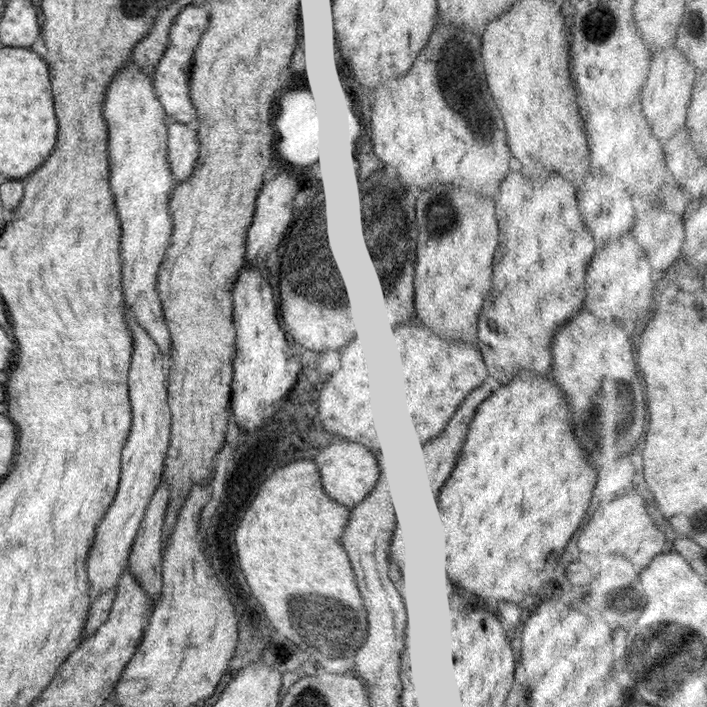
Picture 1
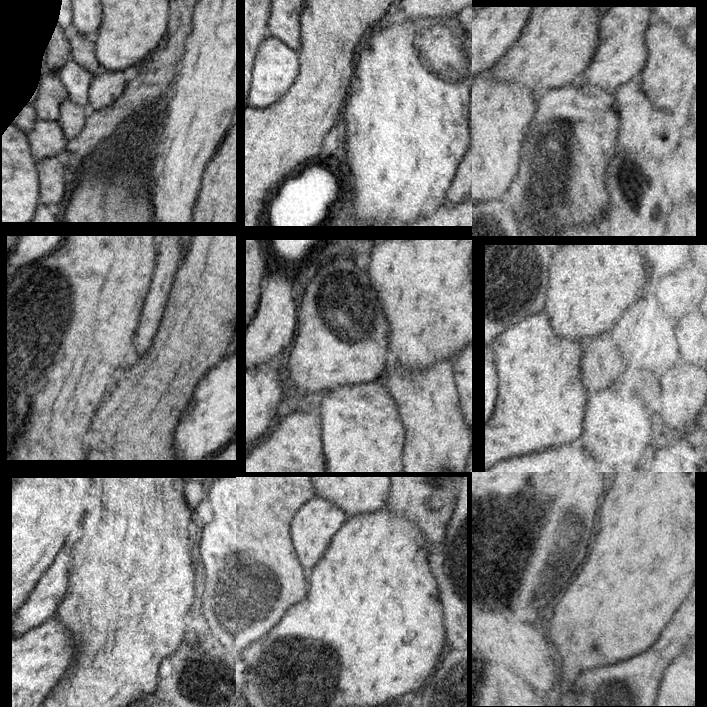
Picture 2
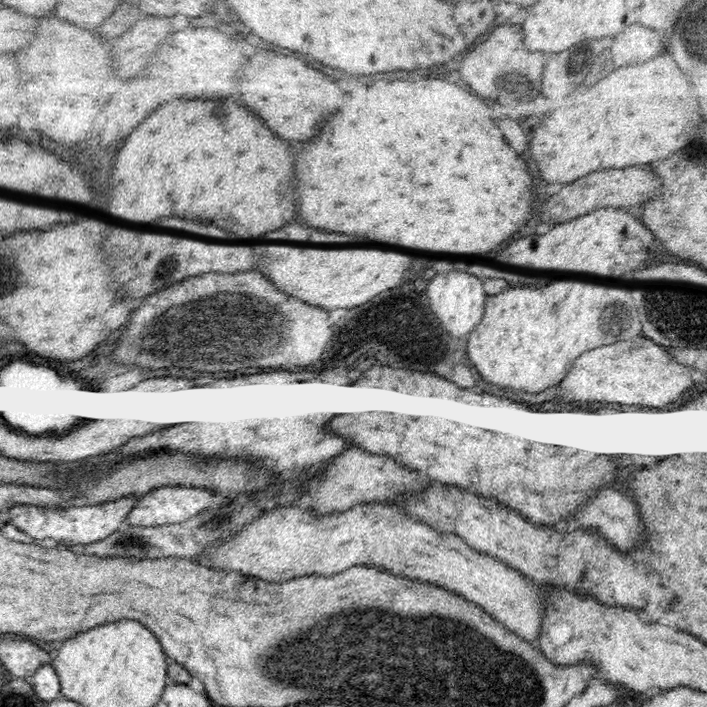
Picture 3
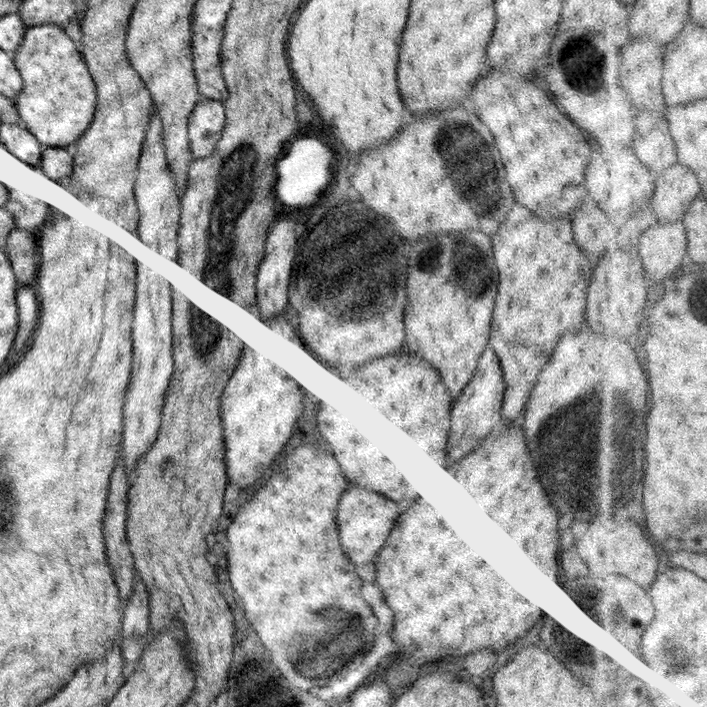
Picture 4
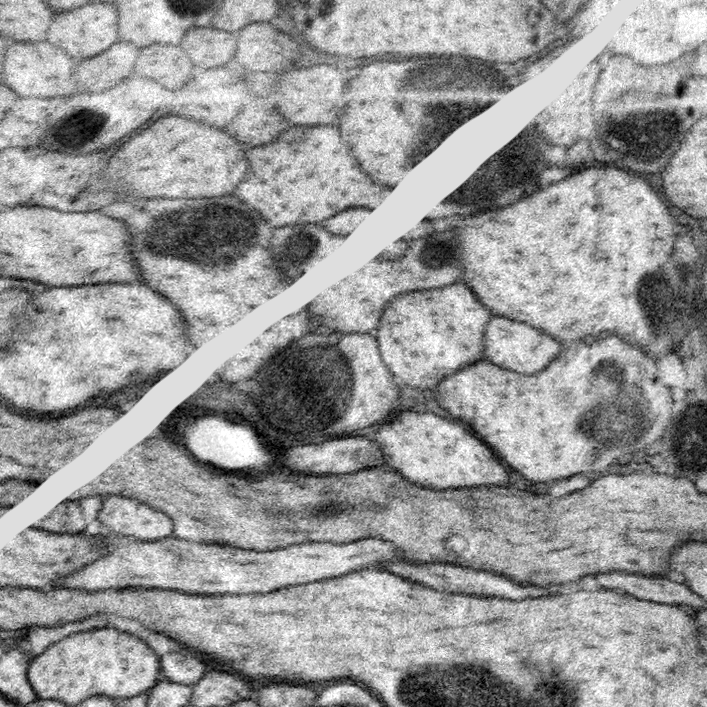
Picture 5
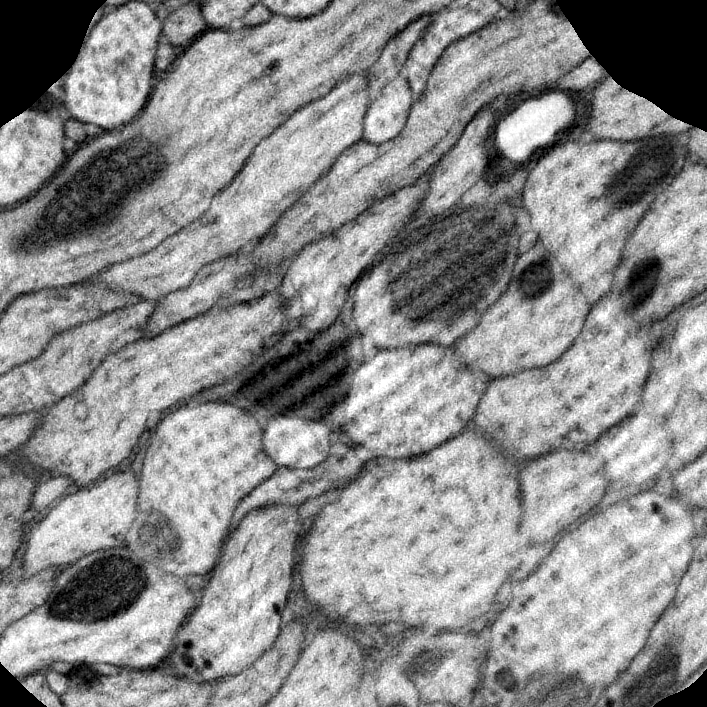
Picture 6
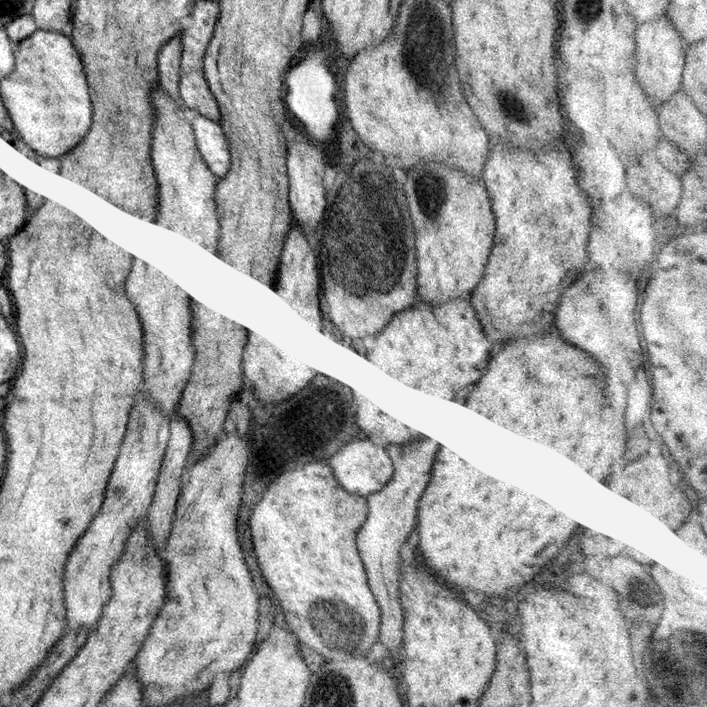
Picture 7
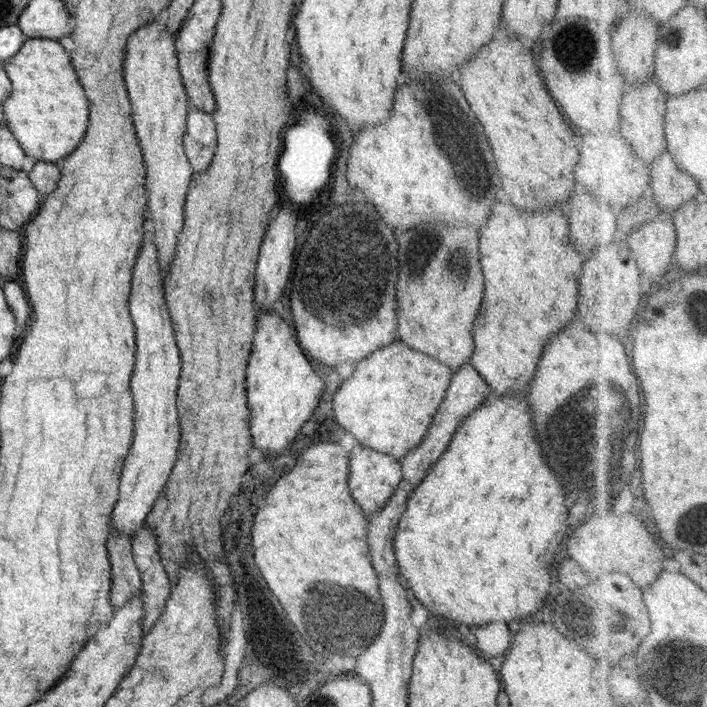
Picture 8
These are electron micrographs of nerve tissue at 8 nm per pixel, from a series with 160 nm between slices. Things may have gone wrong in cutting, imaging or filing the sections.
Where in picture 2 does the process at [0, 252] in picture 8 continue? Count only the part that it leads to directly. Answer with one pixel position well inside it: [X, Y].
[53, 173]

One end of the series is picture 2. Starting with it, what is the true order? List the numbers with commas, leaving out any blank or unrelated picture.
2, 5, 4, 8, 1, 7, 6, 3

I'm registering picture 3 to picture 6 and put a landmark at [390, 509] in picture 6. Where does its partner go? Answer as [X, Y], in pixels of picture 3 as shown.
[442, 224]

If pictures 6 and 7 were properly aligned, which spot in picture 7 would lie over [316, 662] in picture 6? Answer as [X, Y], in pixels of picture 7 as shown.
[540, 605]

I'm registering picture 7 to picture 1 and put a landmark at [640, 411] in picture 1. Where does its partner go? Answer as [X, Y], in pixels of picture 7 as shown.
[647, 375]

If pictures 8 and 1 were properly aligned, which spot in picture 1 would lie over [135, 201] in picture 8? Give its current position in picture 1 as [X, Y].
[103, 216]

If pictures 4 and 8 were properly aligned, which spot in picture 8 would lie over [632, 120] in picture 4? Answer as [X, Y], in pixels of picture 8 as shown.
[623, 126]

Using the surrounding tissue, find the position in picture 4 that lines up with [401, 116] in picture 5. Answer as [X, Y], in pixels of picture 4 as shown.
[587, 420]

